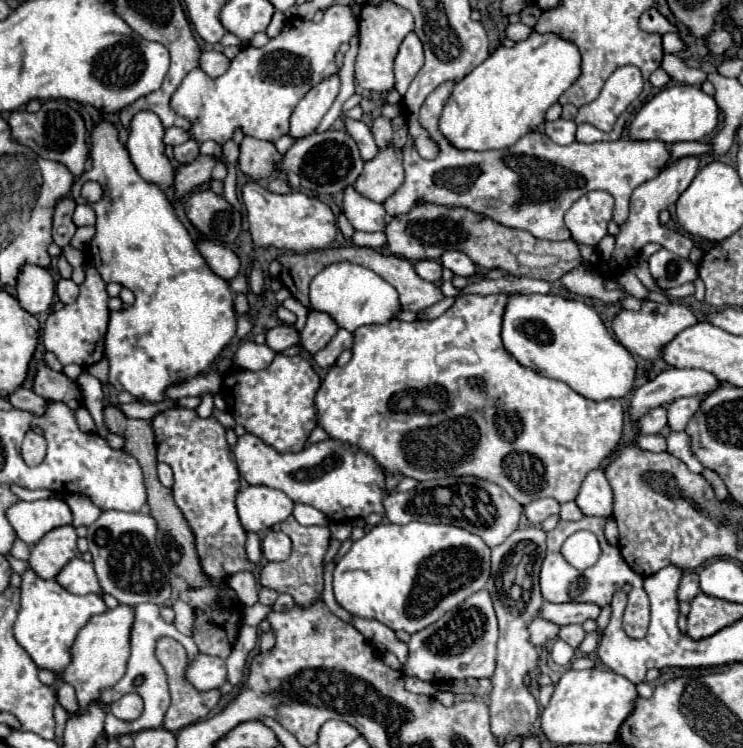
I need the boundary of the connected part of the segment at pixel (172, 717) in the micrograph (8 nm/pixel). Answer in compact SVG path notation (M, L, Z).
M161 662L171 690L171 706L165 714L163 726L171 732L179 732L181 728L205 718L221 698L221 692L215 690L197 690L185 676L187 662Z

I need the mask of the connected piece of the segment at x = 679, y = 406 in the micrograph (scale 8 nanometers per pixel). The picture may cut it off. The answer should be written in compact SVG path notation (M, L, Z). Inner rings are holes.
M691 396L691 398L679 398L671 402L669 410L669 426L671 430L685 430L689 418L699 410L699 404L705 396Z

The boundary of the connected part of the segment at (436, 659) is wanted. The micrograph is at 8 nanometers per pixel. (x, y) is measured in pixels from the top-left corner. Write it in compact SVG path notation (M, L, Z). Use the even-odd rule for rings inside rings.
M487 590L471 594L457 608L445 612L435 624L415 632L409 640L409 660L405 674L425 682L449 682L465 678L491 678L497 656L497 618Z

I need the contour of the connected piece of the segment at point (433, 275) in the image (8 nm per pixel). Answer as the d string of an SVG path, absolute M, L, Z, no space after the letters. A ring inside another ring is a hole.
M417 260L413 264L415 272L419 278L429 280L429 282L439 282L441 280L441 264L437 264L435 260Z

